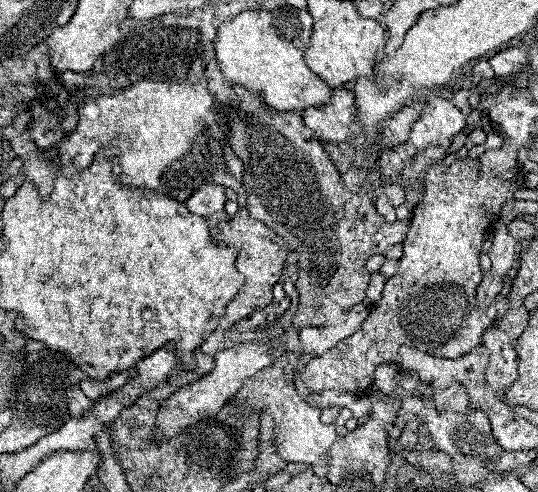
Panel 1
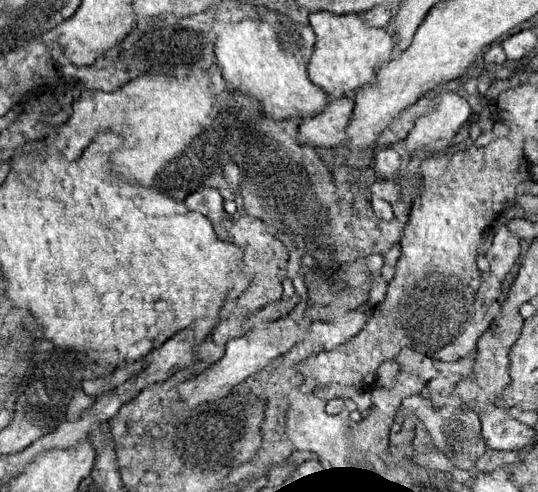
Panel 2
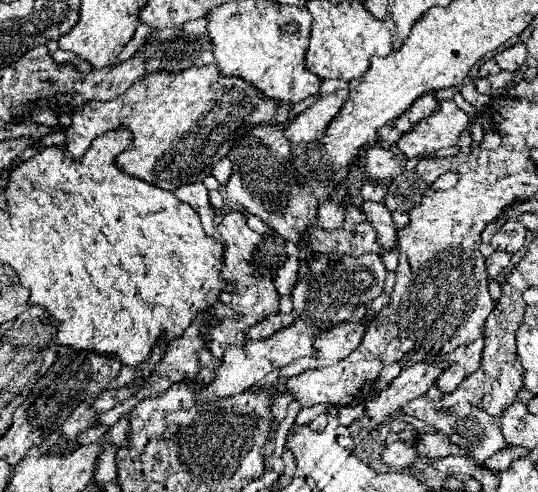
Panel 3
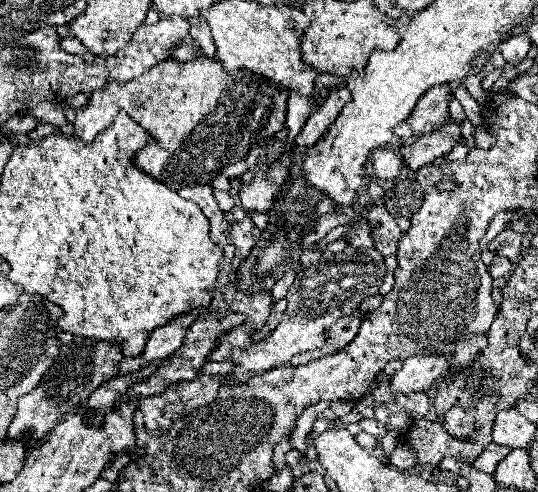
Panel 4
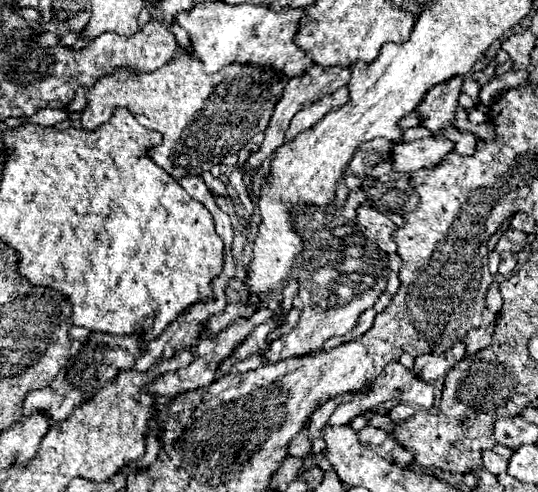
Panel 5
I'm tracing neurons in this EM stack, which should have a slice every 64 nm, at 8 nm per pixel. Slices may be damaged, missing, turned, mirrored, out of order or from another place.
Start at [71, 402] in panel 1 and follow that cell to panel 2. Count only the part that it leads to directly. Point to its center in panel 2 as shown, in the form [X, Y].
[81, 403]

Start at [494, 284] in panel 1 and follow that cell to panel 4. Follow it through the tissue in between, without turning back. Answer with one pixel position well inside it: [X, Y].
[500, 267]

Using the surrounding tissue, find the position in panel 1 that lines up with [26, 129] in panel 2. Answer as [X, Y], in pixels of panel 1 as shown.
[37, 136]

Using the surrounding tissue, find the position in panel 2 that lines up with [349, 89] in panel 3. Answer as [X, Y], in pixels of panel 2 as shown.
[355, 97]

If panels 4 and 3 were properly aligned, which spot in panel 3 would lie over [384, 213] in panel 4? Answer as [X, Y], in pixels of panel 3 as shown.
[379, 212]

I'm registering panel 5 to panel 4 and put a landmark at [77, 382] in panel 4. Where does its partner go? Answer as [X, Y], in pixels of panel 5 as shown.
[84, 380]

